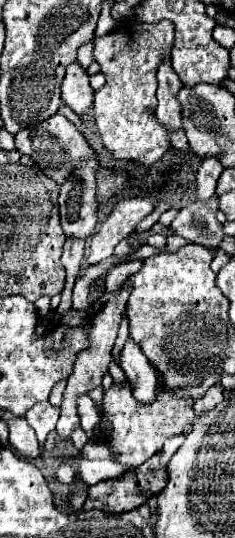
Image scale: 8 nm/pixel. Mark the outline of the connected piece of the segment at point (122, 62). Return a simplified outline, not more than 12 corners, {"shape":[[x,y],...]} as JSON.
{"shape":[[120,20],[94,38],[94,120],[118,160],[170,148],[156,70],[174,26]]}

